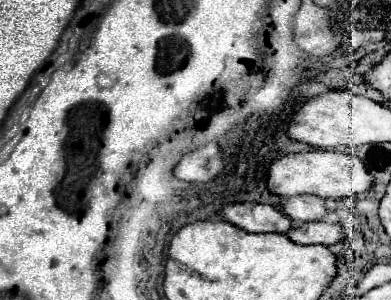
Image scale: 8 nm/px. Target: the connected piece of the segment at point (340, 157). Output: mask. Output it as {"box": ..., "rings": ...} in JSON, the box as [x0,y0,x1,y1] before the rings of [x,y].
{"box":[266,151,372,199],"rings":[[[308,151],[308,153],[288,153],[270,165],[266,187],[270,193],[280,197],[294,195],[318,195],[330,199],[342,199],[350,195],[360,195],[372,185],[372,177],[366,165],[350,153],[340,151]]]}

